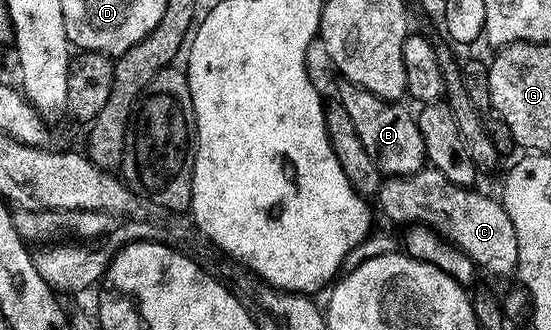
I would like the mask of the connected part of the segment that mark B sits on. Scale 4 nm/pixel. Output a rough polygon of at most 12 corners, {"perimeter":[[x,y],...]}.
{"perimeter":[[339,83],[368,158],[383,177],[427,163],[418,121],[355,84]]}

